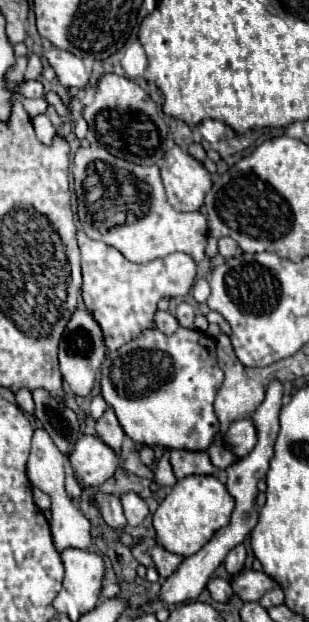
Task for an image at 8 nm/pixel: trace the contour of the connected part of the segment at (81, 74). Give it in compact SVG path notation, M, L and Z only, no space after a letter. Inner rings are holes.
M55 46L43 48L43 56L51 64L51 68L57 72L57 78L65 88L79 88L79 90L87 88L91 72L83 66L81 58L65 50L57 50Z

